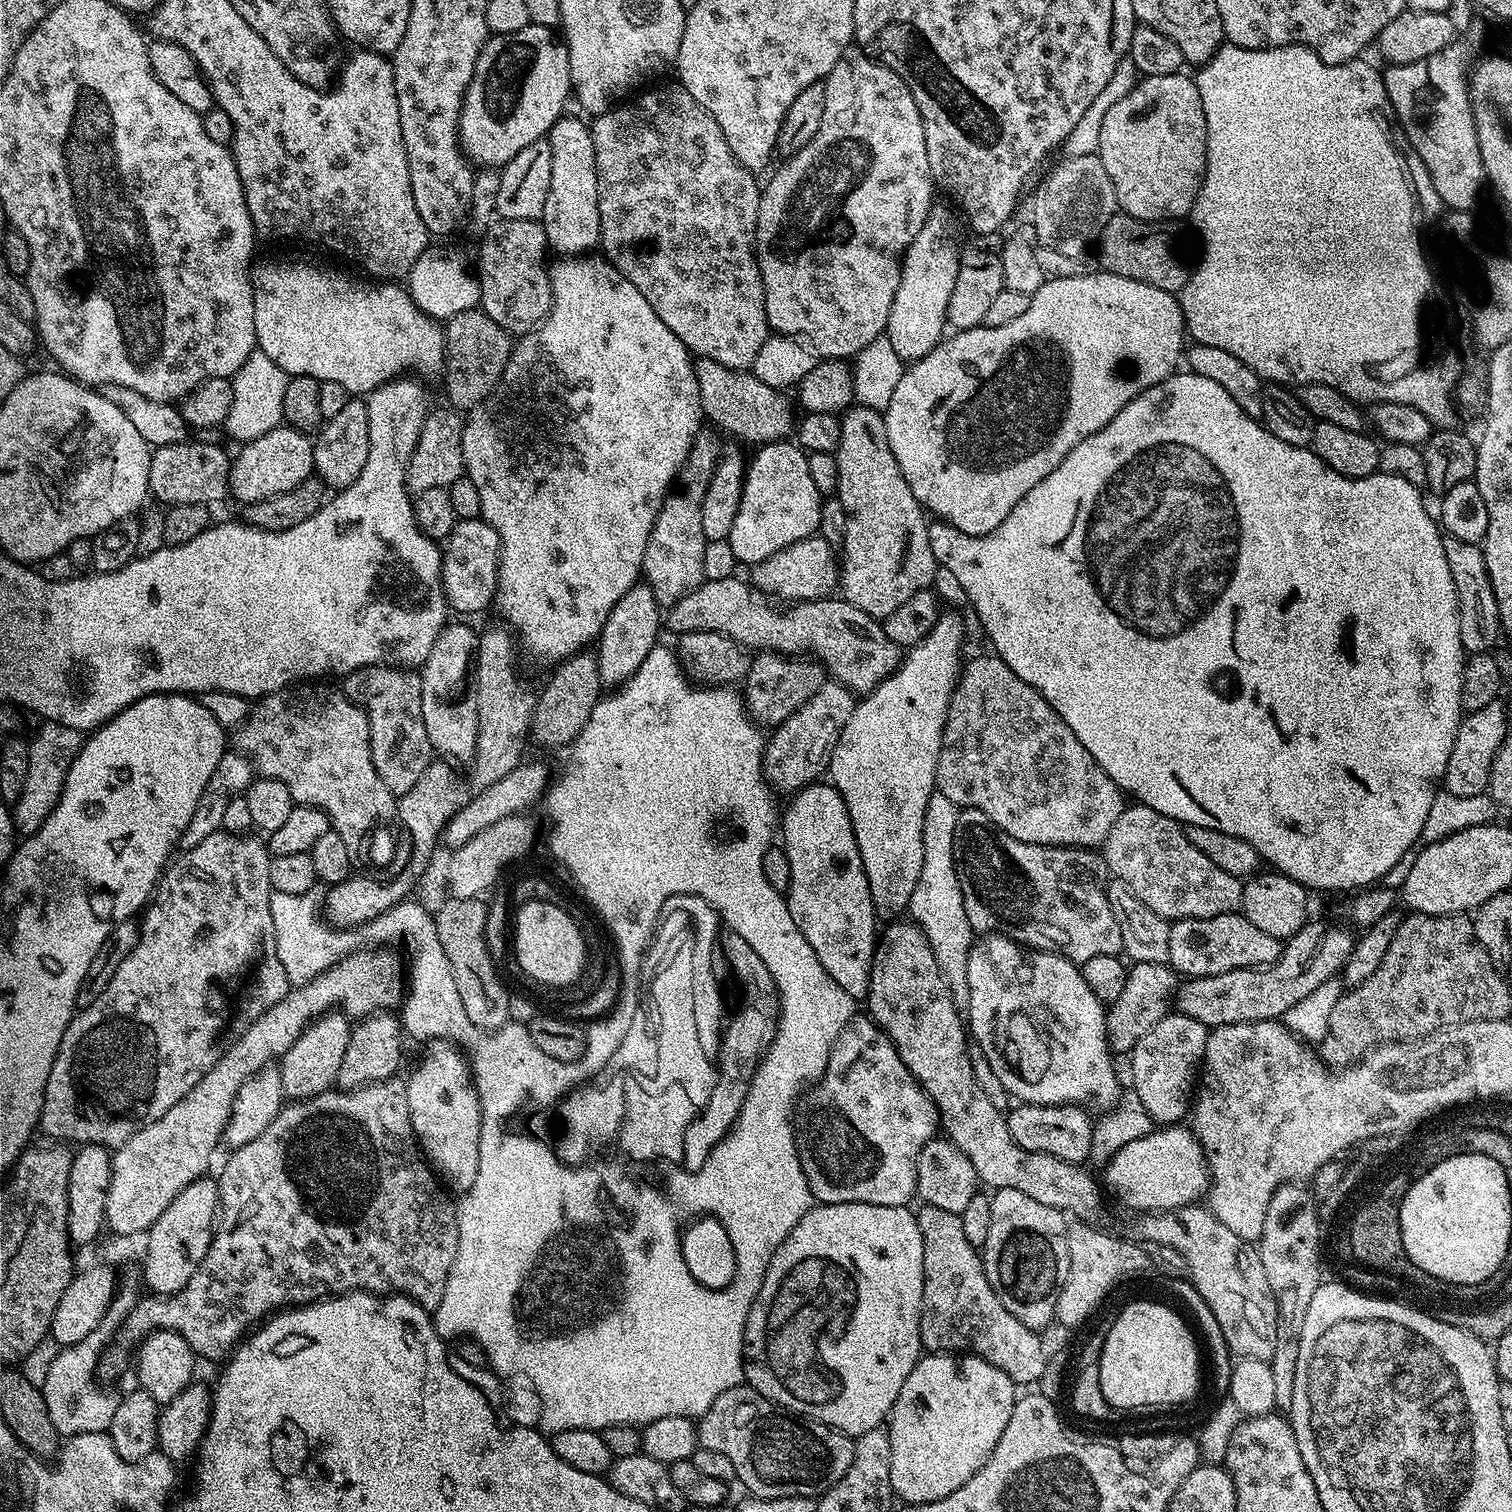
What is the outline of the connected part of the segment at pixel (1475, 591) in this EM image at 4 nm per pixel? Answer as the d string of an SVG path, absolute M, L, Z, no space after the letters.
M1444 536L1446 550L1446 566L1450 566L1450 578L1454 578L1454 590L1458 598L1458 626L1462 634L1462 646L1465 653L1491 653L1492 647L1502 636L1500 615L1498 614L1498 598L1494 594L1494 586L1490 582L1490 574L1486 570L1486 558L1483 547L1479 544L1462 542L1462 538Z

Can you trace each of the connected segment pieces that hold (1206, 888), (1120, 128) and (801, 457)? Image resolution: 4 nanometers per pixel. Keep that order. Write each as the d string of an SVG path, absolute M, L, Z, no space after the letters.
M1132 802L1125 807L1122 814L1118 814L1118 822L1114 822L1114 826L1110 826L1110 834L1106 834L1102 845L1102 855L1109 873L1115 879L1121 880L1125 886L1130 889L1142 903L1145 903L1150 910L1154 910L1162 919L1175 922L1178 920L1189 920L1190 918L1210 918L1211 916L1221 916L1227 912L1236 912L1240 907L1240 899L1242 898L1242 884L1237 877L1226 874L1226 870L1222 870L1222 866L1217 866L1214 862L1210 862L1210 858L1206 858L1206 854L1202 854L1202 850L1198 850L1198 846L1194 846L1194 842L1188 840L1187 831L1176 821L1166 818L1166 814L1158 814L1158 810L1150 810L1150 806L1139 802Z
M1180 72L1166 74L1165 76L1146 76L1136 83L1126 94L1126 98L1120 99L1115 106L1110 106L1106 118L1102 118L1102 138L1100 139L1099 157L1102 166L1106 166L1106 174L1110 174L1110 182L1114 182L1114 194L1116 203L1121 213L1133 216L1139 220L1154 220L1157 222L1176 222L1179 216L1187 217L1191 213L1194 202L1198 198L1198 190L1204 183L1204 171L1206 170L1206 114L1202 114L1202 94L1198 94L1198 86L1191 75L1184 76Z
M776 440L772 444L761 444L746 464L744 489L738 502L738 514L734 514L734 526L730 526L728 545L734 550L734 558L741 564L761 564L770 554L778 554L786 546L813 535L820 526L822 497L814 478L810 478L810 466L803 448L795 442Z

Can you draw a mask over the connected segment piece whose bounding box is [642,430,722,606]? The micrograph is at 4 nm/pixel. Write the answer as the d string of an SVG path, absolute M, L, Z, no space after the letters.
M701 430L694 438L690 454L680 468L676 483L664 500L646 542L642 576L654 590L661 606L677 604L683 596L690 594L690 590L705 581L702 558L709 540L702 534L702 498L706 498L706 488L714 478L714 470L722 455L721 437L715 431L712 432Z

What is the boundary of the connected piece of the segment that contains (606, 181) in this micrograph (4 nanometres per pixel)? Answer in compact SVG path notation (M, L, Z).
M672 82L665 88L656 88L653 92L644 92L637 100L629 104L617 103L591 121L590 127L594 138L594 158L598 174L598 214L600 215L600 243L603 255L619 270L623 276L654 306L654 314L674 330L674 334L688 348L689 353L696 356L714 358L714 362L722 362L722 366L751 369L754 358L758 358L758 350L762 350L762 342L770 335L766 318L766 298L760 267L756 261L756 227L758 226L758 202L762 191L756 185L757 177L734 158L730 146L726 142L726 134L722 134L722 126L714 122L714 118L701 104L681 88L679 83Z

